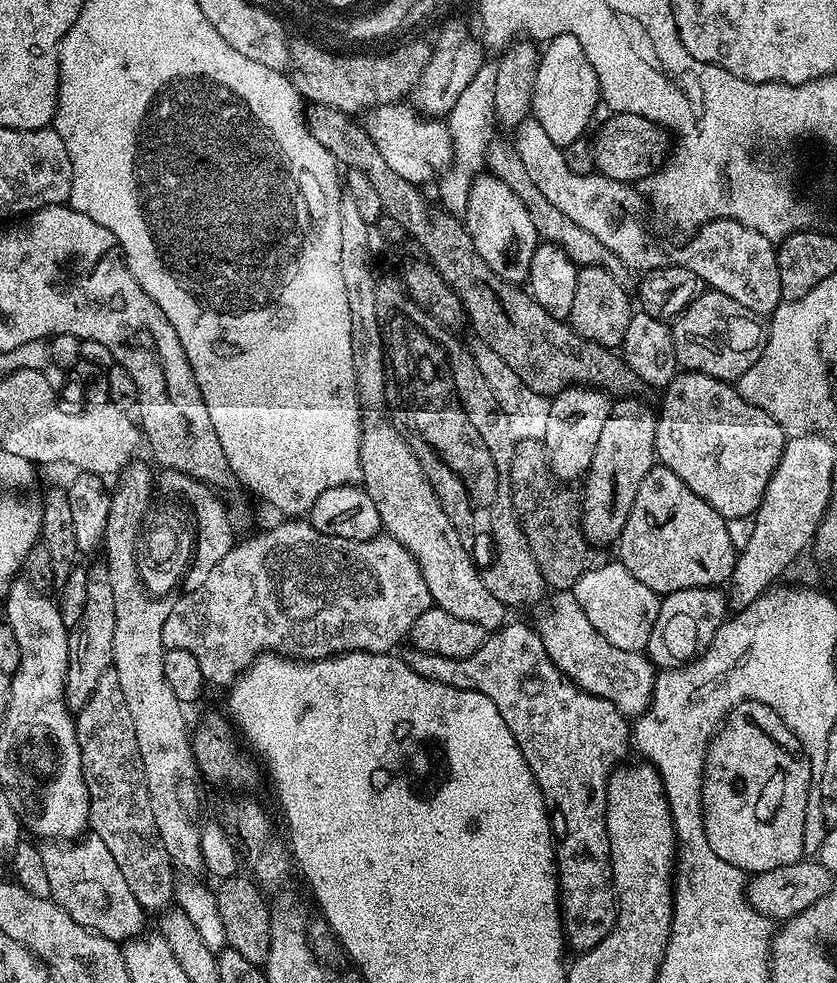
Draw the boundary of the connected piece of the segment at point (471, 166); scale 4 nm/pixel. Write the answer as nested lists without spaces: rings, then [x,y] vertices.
[[[484,62],[473,81],[470,82],[466,90],[458,97],[458,102],[454,103],[452,109],[446,115],[446,123],[450,130],[452,139],[452,158],[451,168],[439,177],[440,200],[439,203],[457,218],[463,217],[468,201],[468,191],[473,180],[478,173],[485,167],[488,159],[488,145],[490,135],[488,131],[494,128],[494,78],[496,77],[496,66],[492,62]]]

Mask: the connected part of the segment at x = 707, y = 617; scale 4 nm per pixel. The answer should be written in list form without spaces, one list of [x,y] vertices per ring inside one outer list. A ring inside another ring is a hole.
[[[683,588],[667,593],[660,601],[658,618],[648,639],[646,654],[659,669],[676,668],[696,659],[708,648],[726,619],[727,595],[719,588]]]

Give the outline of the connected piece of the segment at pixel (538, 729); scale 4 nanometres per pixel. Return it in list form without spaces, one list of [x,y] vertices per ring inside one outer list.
[[[512,622],[505,623],[504,627],[497,628],[491,634],[485,635],[482,646],[478,646],[478,650],[474,650],[474,654],[470,654],[470,658],[442,658],[442,654],[426,654],[422,650],[413,648],[411,646],[405,647],[405,652],[402,652],[402,659],[406,662],[406,666],[410,666],[410,670],[414,670],[414,674],[422,674],[422,678],[430,678],[430,682],[442,682],[446,686],[454,686],[458,690],[474,690],[478,694],[486,694],[486,698],[490,698],[490,702],[494,702],[494,706],[498,706],[498,714],[502,714],[502,722],[506,722],[506,726],[510,726],[510,734],[514,734],[514,742],[518,742],[518,746],[522,750],[522,758],[526,758],[526,762],[530,766],[530,770],[534,774],[534,778],[538,782],[538,786],[542,790],[542,798],[544,805],[548,807],[548,814],[552,821],[552,839],[556,850],[556,878],[560,886],[560,921],[564,923],[564,943],[569,949],[573,948],[573,953],[579,954],[581,952],[589,952],[594,946],[598,946],[598,942],[602,942],[610,934],[610,930],[616,924],[616,890],[612,886],[612,859],[610,858],[610,842],[608,841],[608,831],[606,830],[606,790],[608,789],[608,779],[612,777],[612,771],[621,767],[629,759],[628,748],[630,752],[630,720],[629,717],[622,715],[622,713],[614,707],[610,702],[606,702],[606,698],[598,698],[594,694],[590,694],[586,690],[576,687],[572,681],[566,679],[558,670],[558,666],[554,666],[554,662],[550,662],[550,654],[546,654],[546,646],[542,646],[542,638],[539,632],[531,623],[529,624],[512,624]]]

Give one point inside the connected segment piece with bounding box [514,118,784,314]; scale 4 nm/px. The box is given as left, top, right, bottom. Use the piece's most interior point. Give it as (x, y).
(730, 257)

